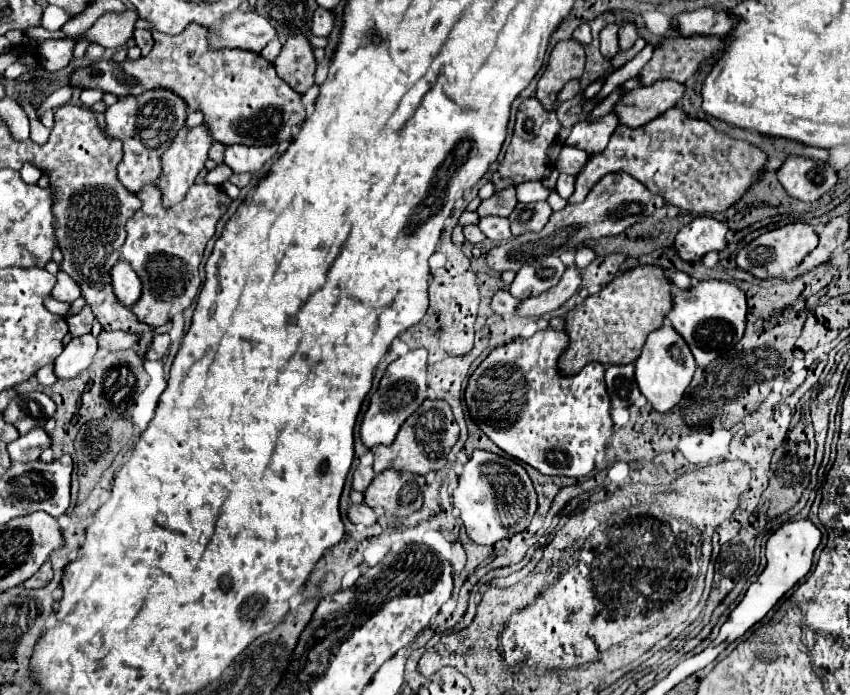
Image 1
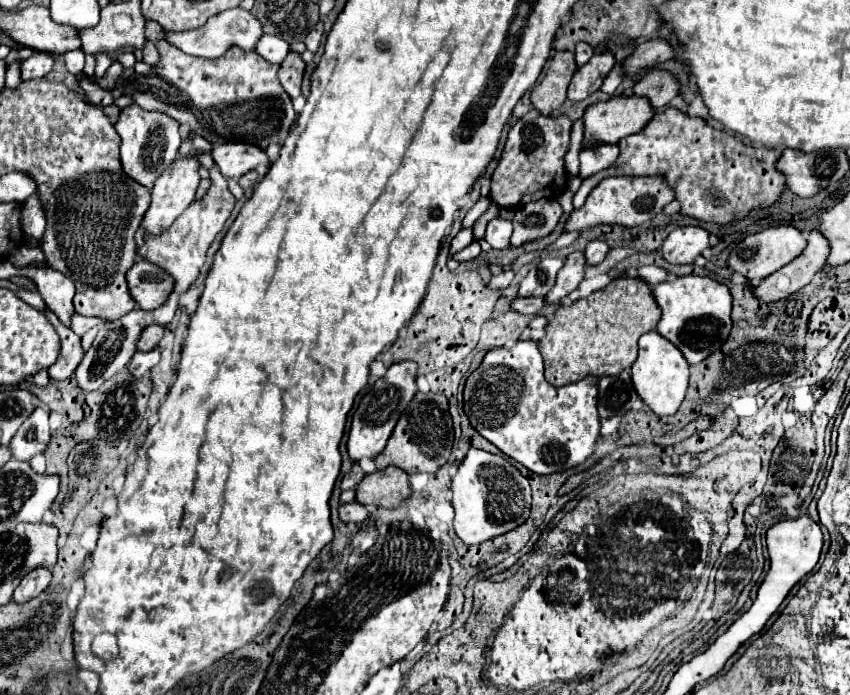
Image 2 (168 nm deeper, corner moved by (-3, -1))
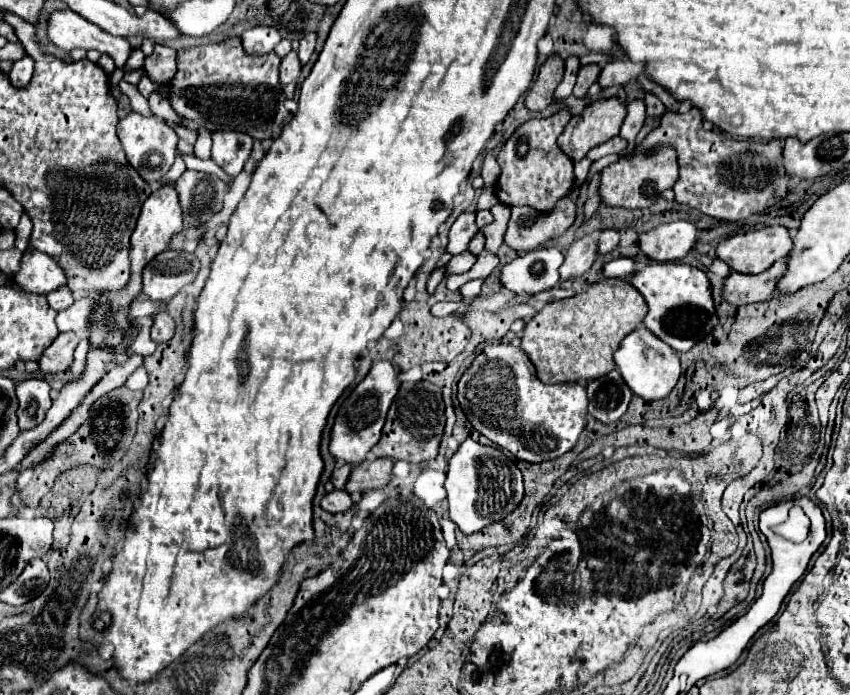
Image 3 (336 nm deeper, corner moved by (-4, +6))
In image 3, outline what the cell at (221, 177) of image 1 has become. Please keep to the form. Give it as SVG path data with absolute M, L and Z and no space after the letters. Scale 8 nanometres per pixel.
M185 170L175 186L181 198L185 226L209 222L209 218L221 210L223 196L229 192L229 186L217 176L197 170Z

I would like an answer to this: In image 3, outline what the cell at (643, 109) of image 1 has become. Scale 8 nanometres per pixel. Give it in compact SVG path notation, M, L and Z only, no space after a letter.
M617 98L595 100L577 116L573 116L559 138L559 146L569 154L573 162L585 158L585 154L615 138L621 130L621 124L627 116L627 106Z

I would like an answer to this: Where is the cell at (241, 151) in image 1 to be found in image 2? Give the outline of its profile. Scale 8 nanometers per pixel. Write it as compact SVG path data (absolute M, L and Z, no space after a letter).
M248 143L216 145L212 149L212 157L226 179L240 179L244 173L260 165L270 165L268 155L256 145L248 145Z

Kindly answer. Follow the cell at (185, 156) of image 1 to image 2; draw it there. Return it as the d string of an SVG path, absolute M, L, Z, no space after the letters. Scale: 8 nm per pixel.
M178 155L178 159L156 179L156 185L152 189L150 207L142 219L142 229L148 235L164 233L176 221L176 217L180 217L180 213L184 213L184 209L188 209L188 205L194 201L194 193L196 193L196 187L200 183L198 165L200 163L194 159L194 155L188 155L188 157Z

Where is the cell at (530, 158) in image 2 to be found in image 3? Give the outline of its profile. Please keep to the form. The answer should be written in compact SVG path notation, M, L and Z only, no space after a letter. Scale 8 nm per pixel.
M563 108L549 118L531 118L523 122L501 146L497 162L501 176L495 184L497 198L507 206L533 206L537 210L551 210L573 186L573 160L561 150L557 138L571 120L571 110Z

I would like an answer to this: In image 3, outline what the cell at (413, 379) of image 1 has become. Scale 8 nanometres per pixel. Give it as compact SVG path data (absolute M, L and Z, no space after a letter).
M387 360L373 364L373 368L365 376L365 380L343 400L343 404L335 416L329 450L337 460L349 462L353 466L365 460L365 454L381 438L381 430L383 430L385 418L387 418L389 406L393 404L393 400L399 392L399 386L401 386L401 380L399 380L399 368L397 366L393 366Z

